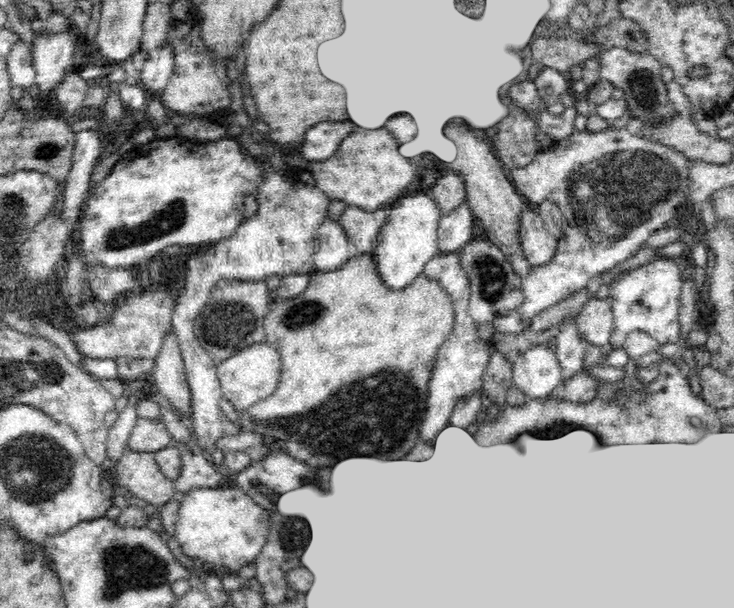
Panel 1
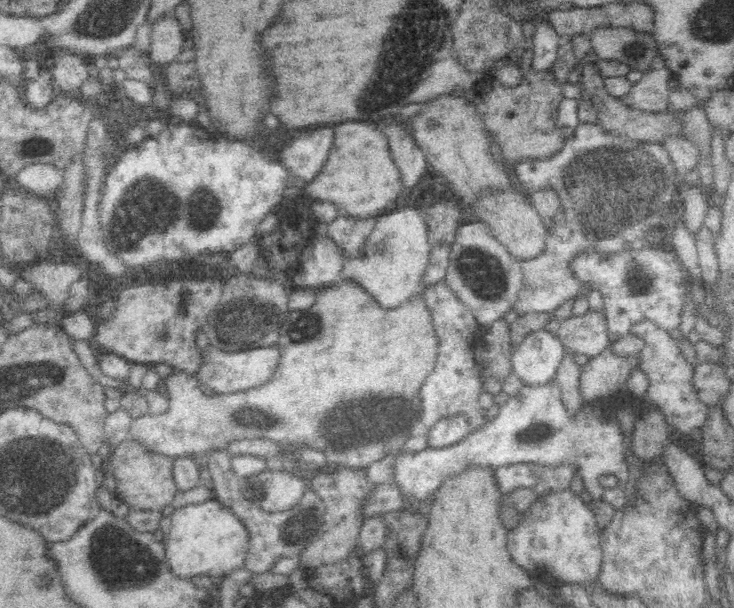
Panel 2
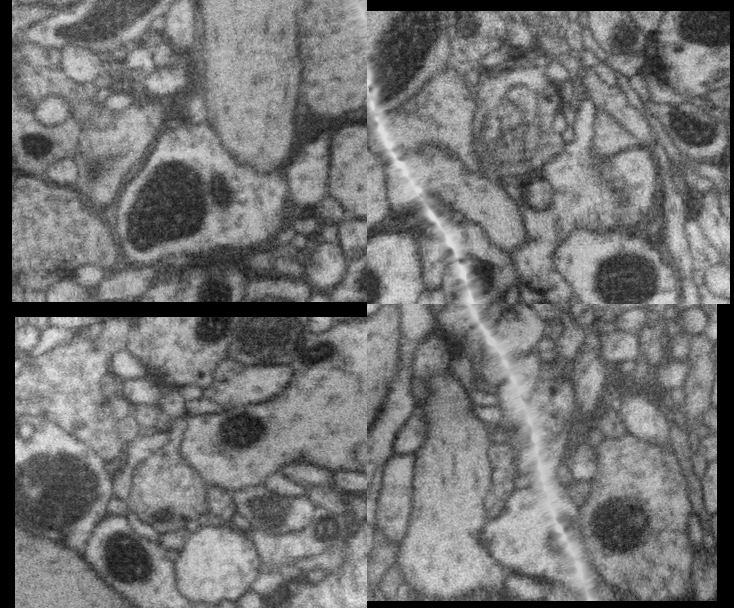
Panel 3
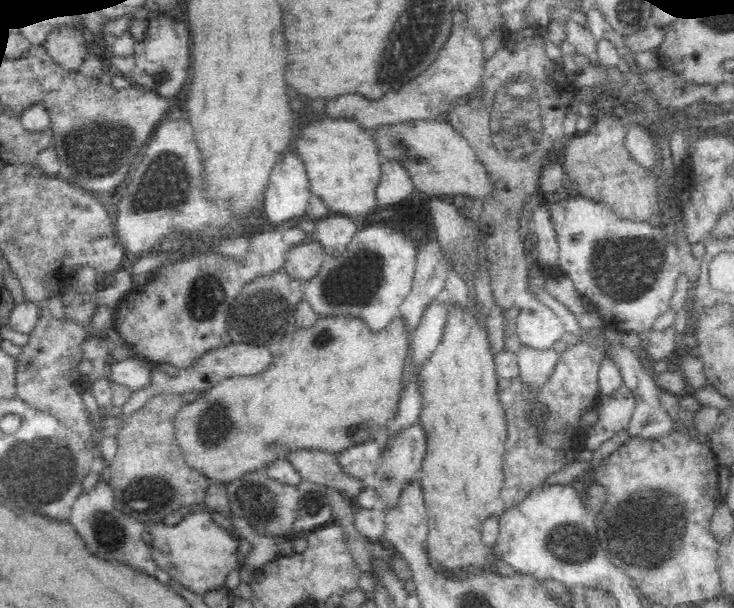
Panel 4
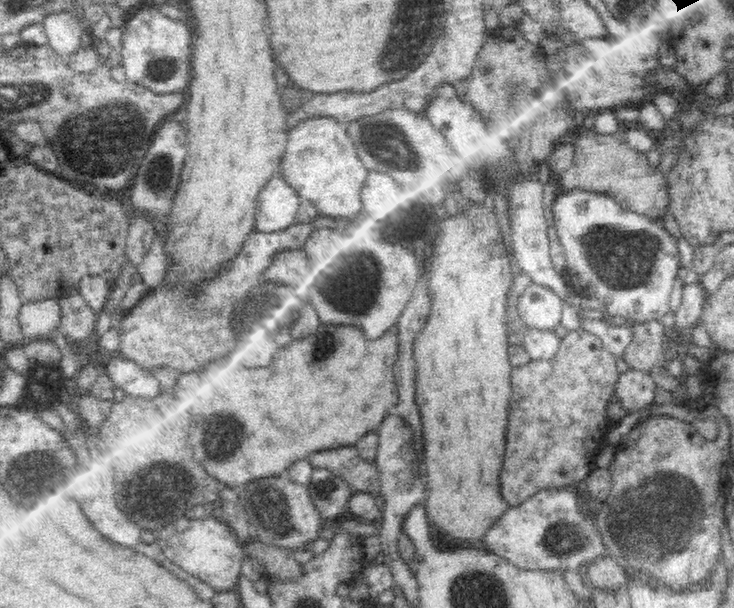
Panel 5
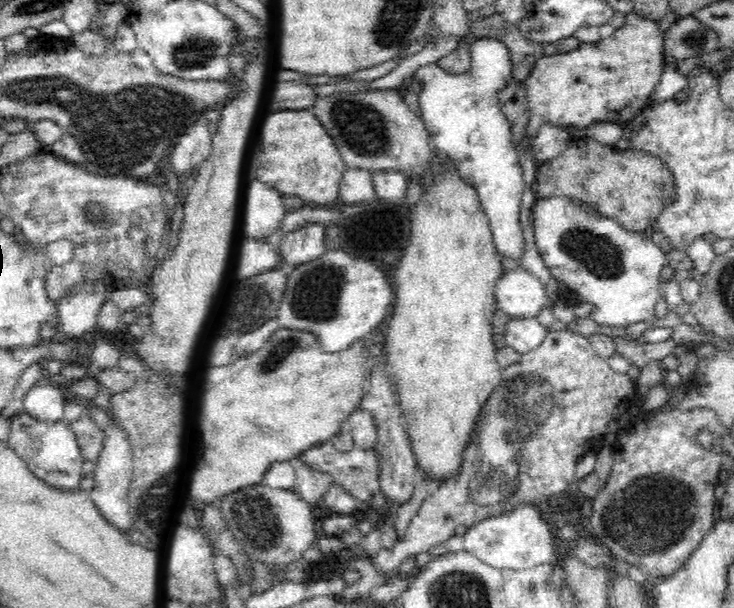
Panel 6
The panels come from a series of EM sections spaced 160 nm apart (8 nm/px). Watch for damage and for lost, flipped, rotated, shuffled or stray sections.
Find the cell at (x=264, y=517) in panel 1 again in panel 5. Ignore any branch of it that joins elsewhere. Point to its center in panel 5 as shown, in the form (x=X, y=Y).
(x=206, y=549)

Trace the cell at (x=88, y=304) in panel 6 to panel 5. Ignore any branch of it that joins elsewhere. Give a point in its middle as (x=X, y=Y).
(x=42, y=317)

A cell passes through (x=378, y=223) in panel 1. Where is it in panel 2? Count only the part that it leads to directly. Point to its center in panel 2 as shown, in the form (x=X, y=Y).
(x=350, y=234)

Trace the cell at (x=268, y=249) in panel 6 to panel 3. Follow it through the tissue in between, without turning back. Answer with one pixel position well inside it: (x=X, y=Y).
(x=326, y=266)

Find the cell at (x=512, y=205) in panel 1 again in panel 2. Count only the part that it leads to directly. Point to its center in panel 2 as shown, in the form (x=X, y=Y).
(x=452, y=133)

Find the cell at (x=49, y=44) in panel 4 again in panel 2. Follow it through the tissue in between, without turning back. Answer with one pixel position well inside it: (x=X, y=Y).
(x=71, y=72)

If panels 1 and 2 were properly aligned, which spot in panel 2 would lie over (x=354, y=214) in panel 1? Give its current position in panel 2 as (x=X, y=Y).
(x=354, y=223)

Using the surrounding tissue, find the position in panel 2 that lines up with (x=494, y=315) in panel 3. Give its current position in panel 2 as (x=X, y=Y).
(x=516, y=327)

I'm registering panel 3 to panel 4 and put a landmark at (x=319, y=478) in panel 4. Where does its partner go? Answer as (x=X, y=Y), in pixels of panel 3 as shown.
(x=335, y=496)

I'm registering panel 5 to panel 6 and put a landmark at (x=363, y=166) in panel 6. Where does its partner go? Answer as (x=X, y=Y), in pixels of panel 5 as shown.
(x=375, y=174)

